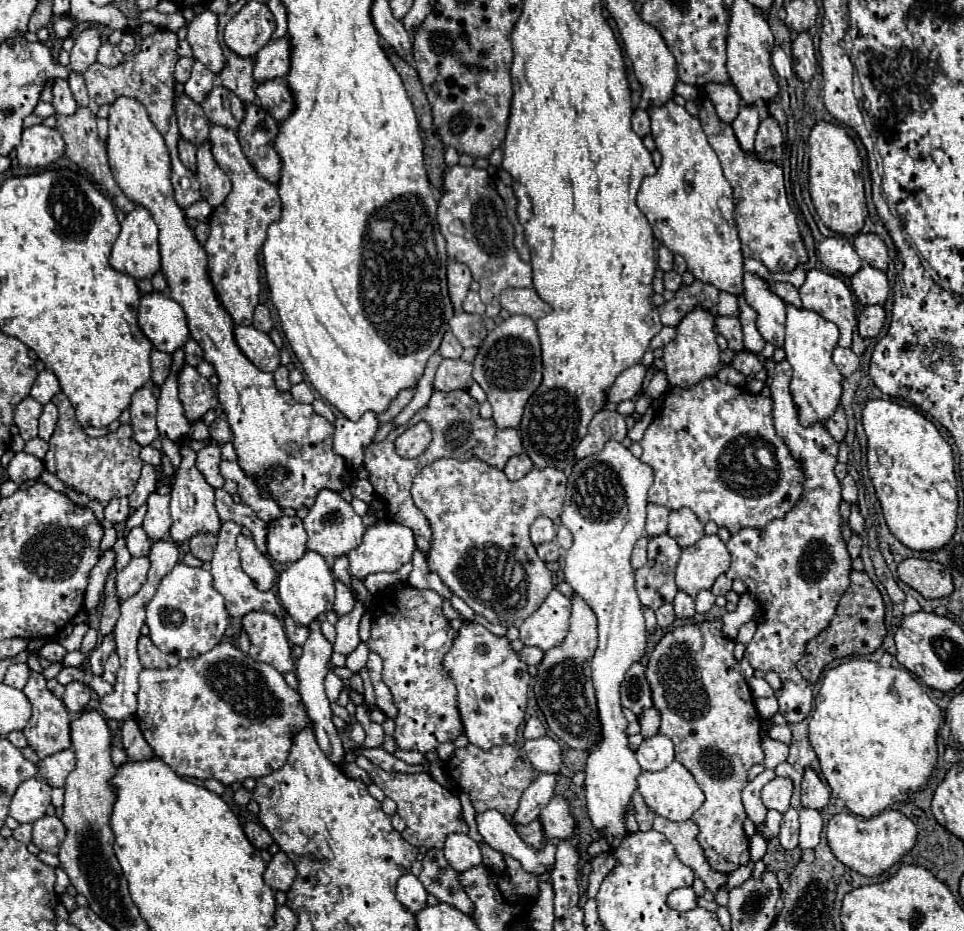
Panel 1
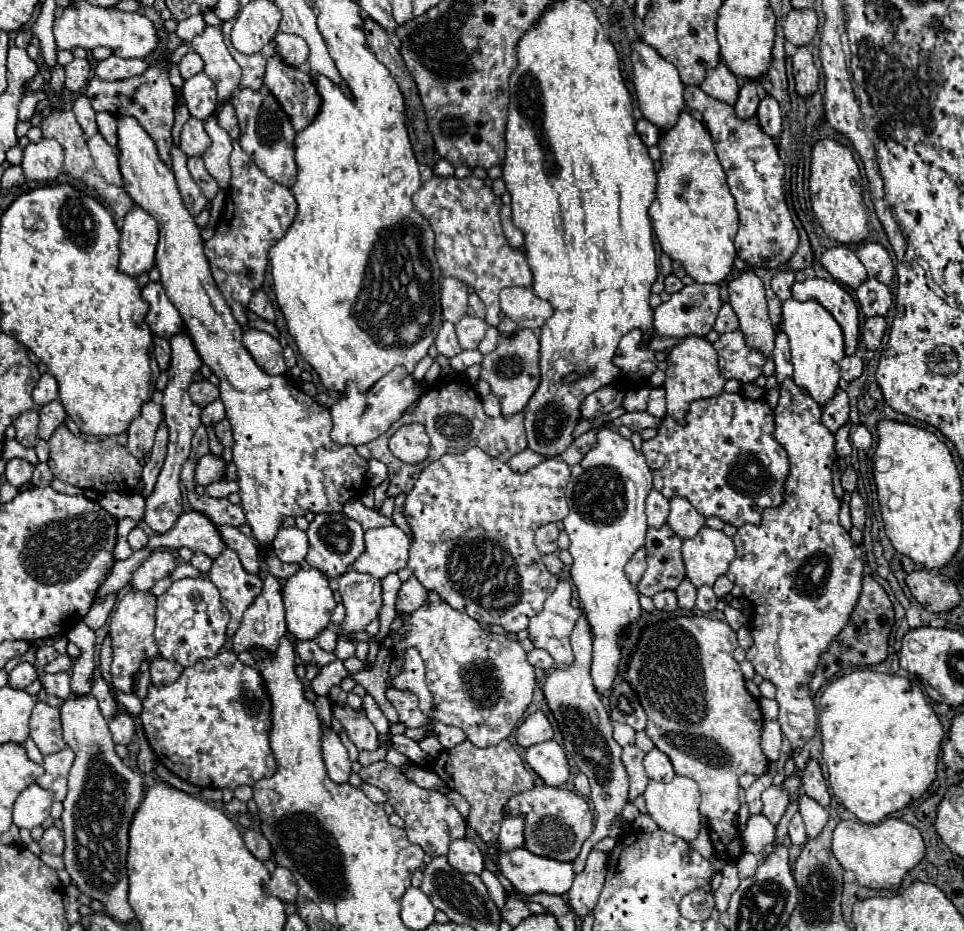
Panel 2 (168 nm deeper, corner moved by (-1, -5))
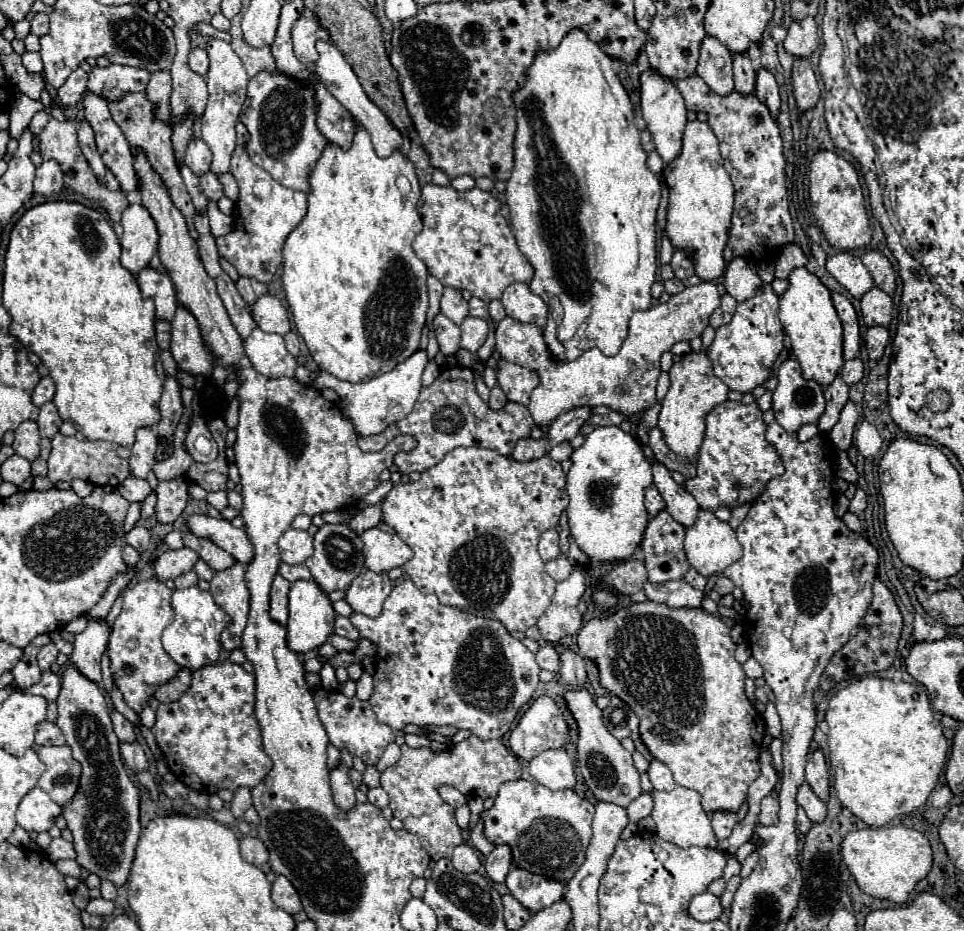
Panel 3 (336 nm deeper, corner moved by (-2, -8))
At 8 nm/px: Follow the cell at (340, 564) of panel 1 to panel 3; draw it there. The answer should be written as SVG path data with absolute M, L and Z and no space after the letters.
M364 571L360 573L350 587L346 589L346 603L354 613L362 613L366 617L378 617L382 611L382 603L392 591L392 581L386 573Z

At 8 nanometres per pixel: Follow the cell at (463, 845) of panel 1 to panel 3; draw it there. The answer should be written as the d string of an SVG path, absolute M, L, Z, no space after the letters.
M464 843L458 845L452 855L452 865L462 873L476 873L480 869L478 851L470 845L464 845Z

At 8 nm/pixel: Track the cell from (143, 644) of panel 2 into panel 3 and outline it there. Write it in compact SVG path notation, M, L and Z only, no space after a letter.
M154 577L128 587L122 593L122 599L124 599L122 613L114 621L114 627L110 633L108 655L112 663L110 665L112 677L120 693L124 695L124 701L136 713L140 713L142 707L148 705L148 697L156 691L156 687L172 679L172 675L176 675L176 671L180 669L170 659L170 655L162 649L162 643L160 643L162 629L166 629L174 619L172 607L170 607L170 595L172 591L164 583L156 581Z

